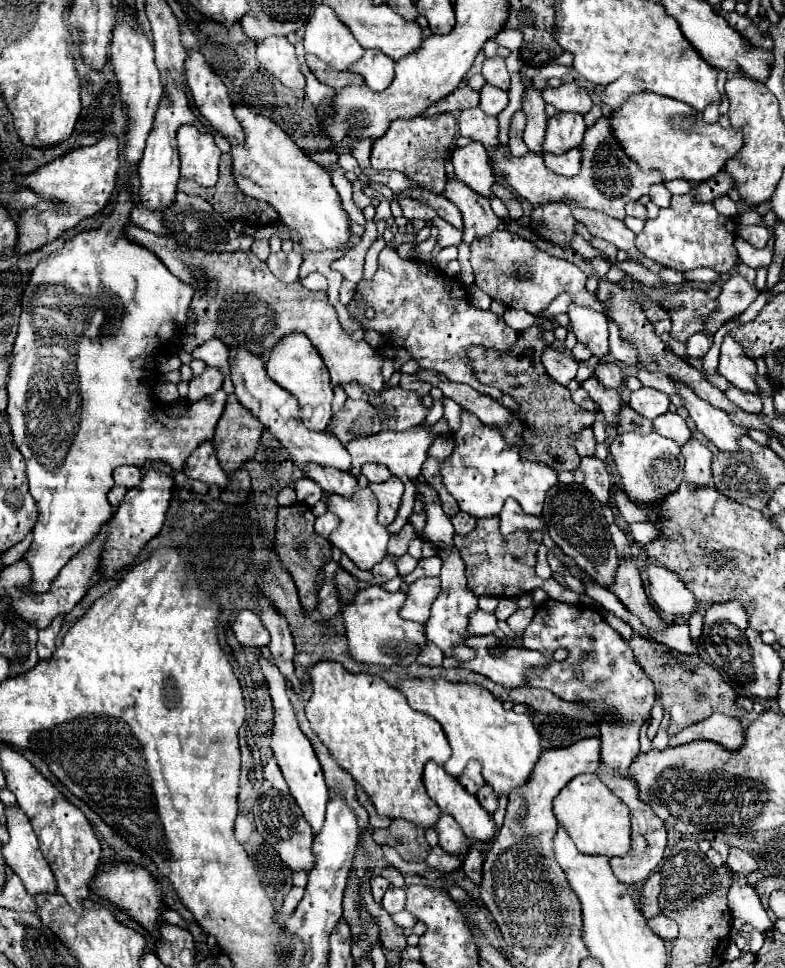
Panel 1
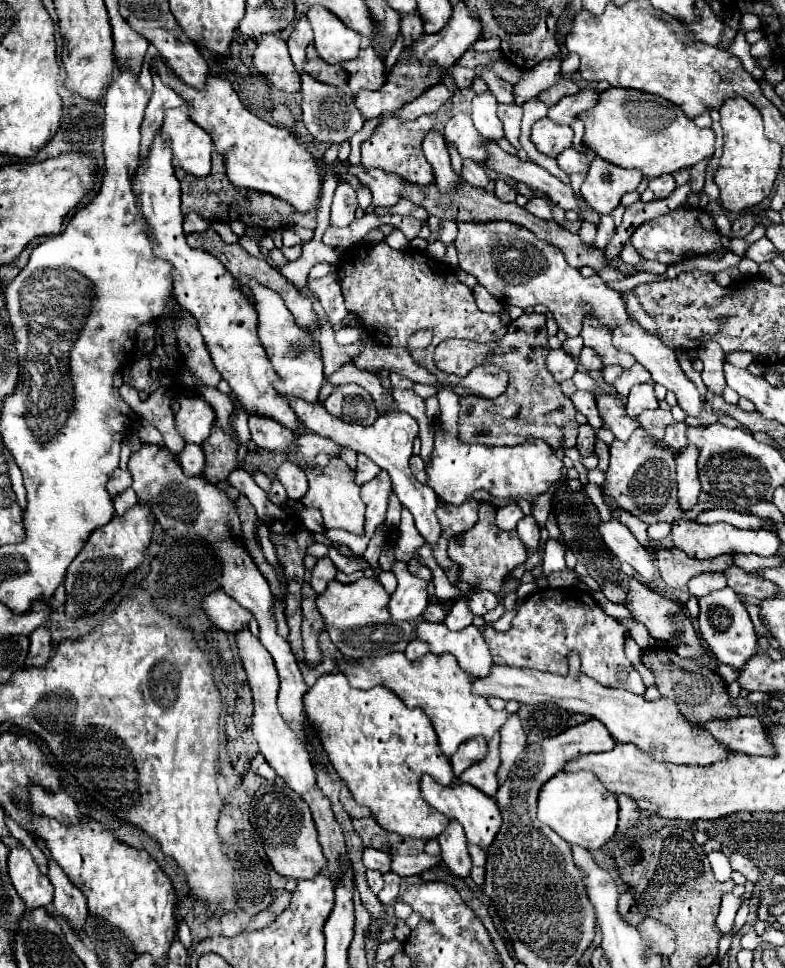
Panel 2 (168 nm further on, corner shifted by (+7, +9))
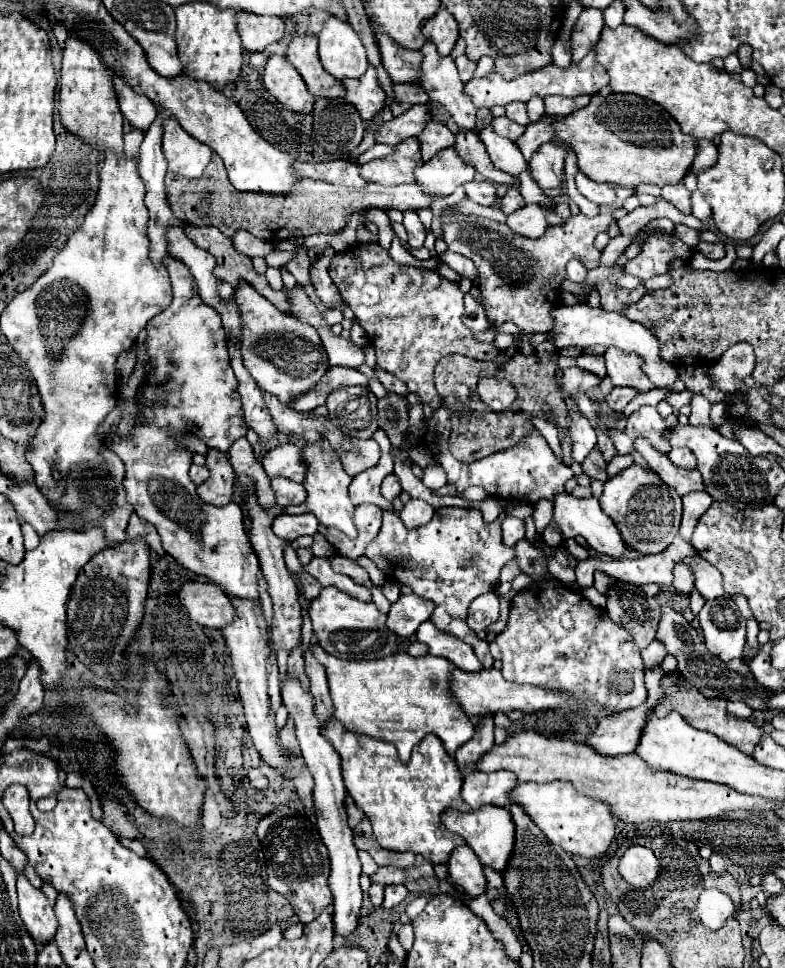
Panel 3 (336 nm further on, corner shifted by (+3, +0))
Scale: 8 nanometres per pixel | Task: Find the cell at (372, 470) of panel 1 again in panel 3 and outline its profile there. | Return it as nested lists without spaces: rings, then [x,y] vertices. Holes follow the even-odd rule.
[[[377,429],[373,438],[381,449],[380,462],[376,466],[360,472],[358,476],[354,476],[354,480],[350,484],[350,500],[356,506],[368,502],[368,504],[380,506],[382,510],[392,510],[392,504],[380,496],[380,482],[384,480],[384,476],[392,474],[392,470],[394,470],[391,455],[392,445],[382,429]]]

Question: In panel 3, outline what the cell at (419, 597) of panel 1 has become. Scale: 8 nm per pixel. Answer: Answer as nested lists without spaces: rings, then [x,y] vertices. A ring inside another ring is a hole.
[[[402,594],[398,602],[390,606],[386,624],[398,636],[412,636],[418,630],[418,626],[430,618],[432,612],[434,612],[432,600],[426,600],[416,594],[408,596]]]

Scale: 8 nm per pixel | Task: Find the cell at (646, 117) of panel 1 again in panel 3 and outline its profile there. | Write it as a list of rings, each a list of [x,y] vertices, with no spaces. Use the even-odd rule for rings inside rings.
[[[594,94],[588,106],[558,120],[556,132],[562,142],[574,148],[578,168],[588,178],[618,186],[678,184],[698,154],[696,140],[682,134],[678,122],[662,106],[636,94]]]

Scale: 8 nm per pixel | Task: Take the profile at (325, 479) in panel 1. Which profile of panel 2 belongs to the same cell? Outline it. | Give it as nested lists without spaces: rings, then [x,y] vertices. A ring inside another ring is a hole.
[[[250,415],[248,425],[250,425],[252,441],[260,449],[280,451],[288,459],[292,459],[292,451],[296,447],[296,435],[290,429],[282,427],[280,423],[276,423],[270,417],[264,417],[264,415]]]

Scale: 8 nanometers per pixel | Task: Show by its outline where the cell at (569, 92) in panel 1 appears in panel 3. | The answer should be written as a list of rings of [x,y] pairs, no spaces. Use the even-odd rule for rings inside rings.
[[[548,96],[544,98],[546,114],[548,116],[568,116],[588,104],[590,96],[576,96],[576,98],[562,98],[562,96]]]

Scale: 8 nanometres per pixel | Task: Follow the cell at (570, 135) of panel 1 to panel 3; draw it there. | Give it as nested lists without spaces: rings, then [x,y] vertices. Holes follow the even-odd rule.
[[[548,142],[548,144],[542,144],[542,148],[538,148],[534,152],[528,166],[530,166],[532,178],[536,180],[536,184],[542,190],[560,186],[562,174],[564,174],[564,158],[570,150],[572,148],[568,144],[556,146],[556,144]]]

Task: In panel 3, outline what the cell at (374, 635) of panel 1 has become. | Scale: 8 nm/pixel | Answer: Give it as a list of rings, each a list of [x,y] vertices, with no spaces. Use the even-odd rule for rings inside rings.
[[[324,588],[322,594],[310,602],[308,614],[312,618],[318,644],[332,656],[342,660],[378,660],[400,650],[400,638],[386,626],[386,614],[382,614],[374,602],[358,602],[356,598],[336,590]]]

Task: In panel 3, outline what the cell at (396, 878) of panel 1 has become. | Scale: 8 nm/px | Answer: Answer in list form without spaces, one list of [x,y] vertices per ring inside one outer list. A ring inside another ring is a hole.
[[[358,850],[358,856],[360,856],[360,862],[362,862],[362,872],[366,876],[372,876],[378,870],[378,864],[366,852],[362,852],[362,850]]]

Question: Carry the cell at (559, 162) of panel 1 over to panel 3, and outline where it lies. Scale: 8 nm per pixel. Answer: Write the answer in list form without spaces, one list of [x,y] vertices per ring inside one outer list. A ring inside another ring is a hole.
[[[580,170],[576,172],[576,186],[578,186],[580,194],[586,196],[588,200],[592,200],[594,204],[614,204],[616,202],[616,194],[610,184],[594,182],[586,174],[582,174]]]

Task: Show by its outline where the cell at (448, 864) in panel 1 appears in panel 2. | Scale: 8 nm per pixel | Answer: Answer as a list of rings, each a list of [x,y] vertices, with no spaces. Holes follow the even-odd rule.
[[[420,853],[420,855],[394,855],[390,871],[400,875],[400,877],[412,877],[412,875],[420,875],[422,871],[426,871],[426,869],[438,865],[438,863],[440,863],[440,857],[430,857],[426,853]]]

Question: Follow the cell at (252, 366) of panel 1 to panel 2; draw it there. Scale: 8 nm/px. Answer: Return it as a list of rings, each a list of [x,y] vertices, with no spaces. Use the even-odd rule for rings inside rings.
[[[160,133],[154,139],[154,147],[150,149],[148,159],[140,163],[138,173],[132,179],[132,187],[138,193],[142,215],[148,223],[148,233],[156,241],[154,253],[174,267],[174,295],[178,303],[198,319],[214,369],[230,385],[250,415],[270,415],[284,427],[298,431],[298,417],[286,399],[272,387],[278,375],[272,369],[264,347],[260,345],[258,313],[252,299],[240,291],[240,283],[226,271],[222,263],[218,263],[214,255],[202,249],[192,249],[186,243],[186,233],[182,229],[184,215],[180,211],[180,183],[174,177],[172,155]]]

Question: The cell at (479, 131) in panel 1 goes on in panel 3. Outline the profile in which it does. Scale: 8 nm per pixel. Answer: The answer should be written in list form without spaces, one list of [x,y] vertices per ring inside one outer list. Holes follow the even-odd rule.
[[[454,146],[440,150],[432,160],[424,162],[424,166],[414,170],[416,182],[424,186],[428,194],[448,196],[456,190],[456,186],[470,182],[474,178],[474,168],[460,160]]]

